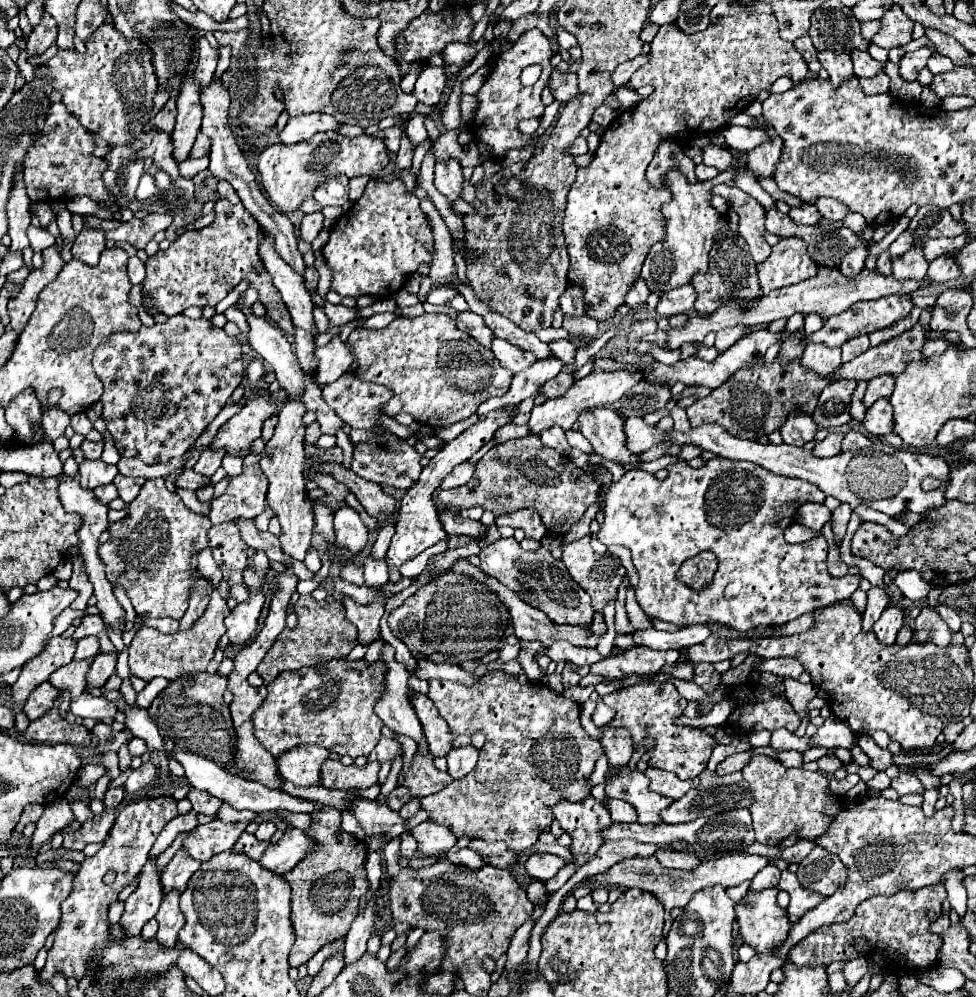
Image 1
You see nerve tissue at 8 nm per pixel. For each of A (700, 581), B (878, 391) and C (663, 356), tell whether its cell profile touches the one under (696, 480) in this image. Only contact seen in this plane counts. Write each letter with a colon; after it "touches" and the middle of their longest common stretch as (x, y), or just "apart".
A: touches (690, 557)
B: apart
C: apart

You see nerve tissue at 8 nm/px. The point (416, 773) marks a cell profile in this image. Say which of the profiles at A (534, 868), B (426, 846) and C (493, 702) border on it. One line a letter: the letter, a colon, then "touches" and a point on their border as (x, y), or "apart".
A: apart
B: apart
C: touches (438, 791)

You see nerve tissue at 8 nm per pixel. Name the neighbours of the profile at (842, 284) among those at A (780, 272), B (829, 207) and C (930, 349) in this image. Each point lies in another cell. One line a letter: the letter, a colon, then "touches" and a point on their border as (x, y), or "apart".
A: touches (793, 284)
B: apart
C: apart

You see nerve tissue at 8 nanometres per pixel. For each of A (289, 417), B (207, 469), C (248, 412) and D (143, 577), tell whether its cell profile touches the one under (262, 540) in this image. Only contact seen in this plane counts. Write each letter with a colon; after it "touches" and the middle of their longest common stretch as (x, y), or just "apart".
A: touches (279, 543)
B: apart
C: apart
D: apart

